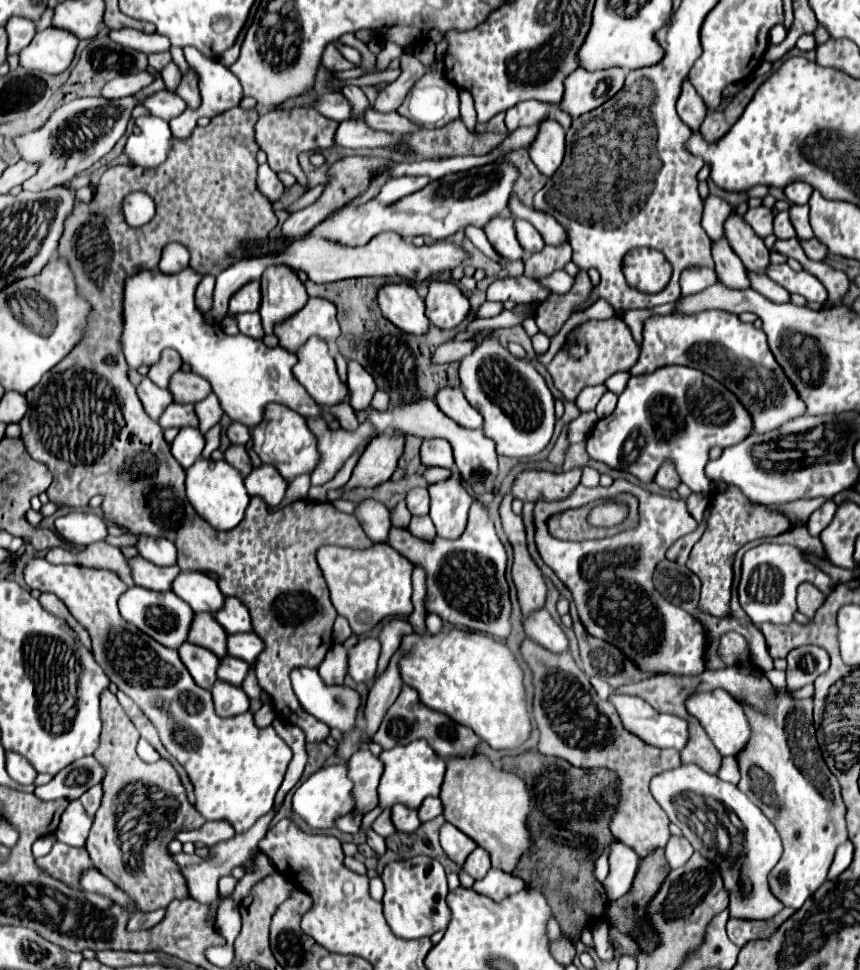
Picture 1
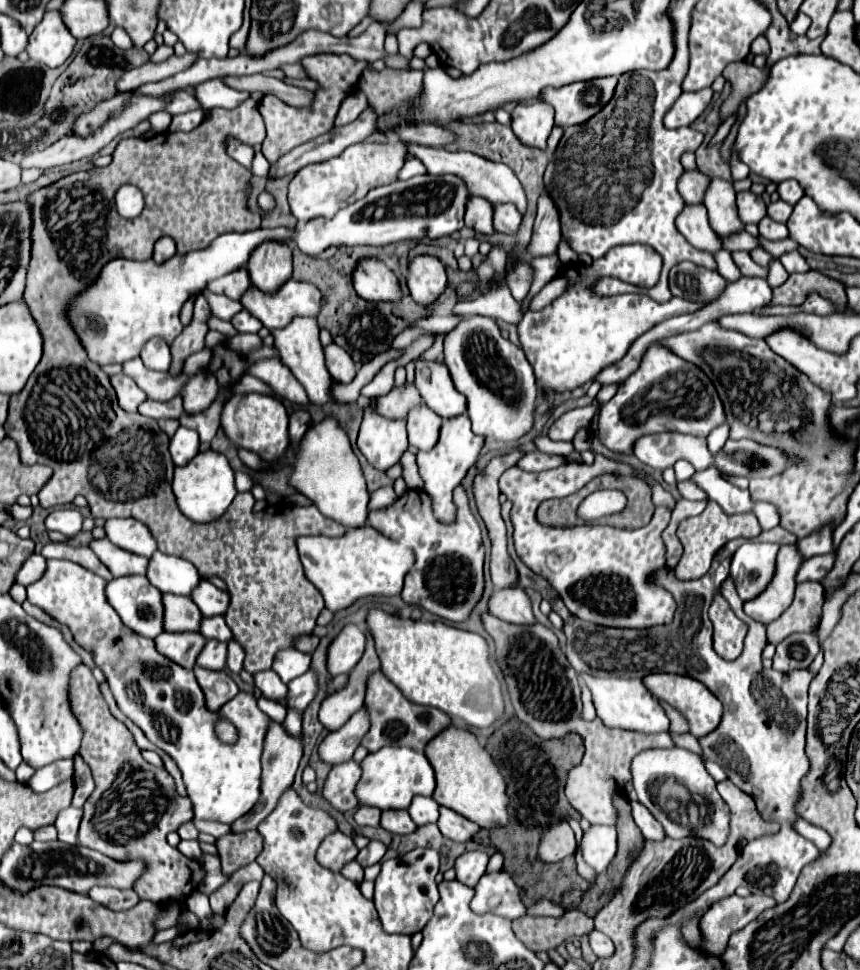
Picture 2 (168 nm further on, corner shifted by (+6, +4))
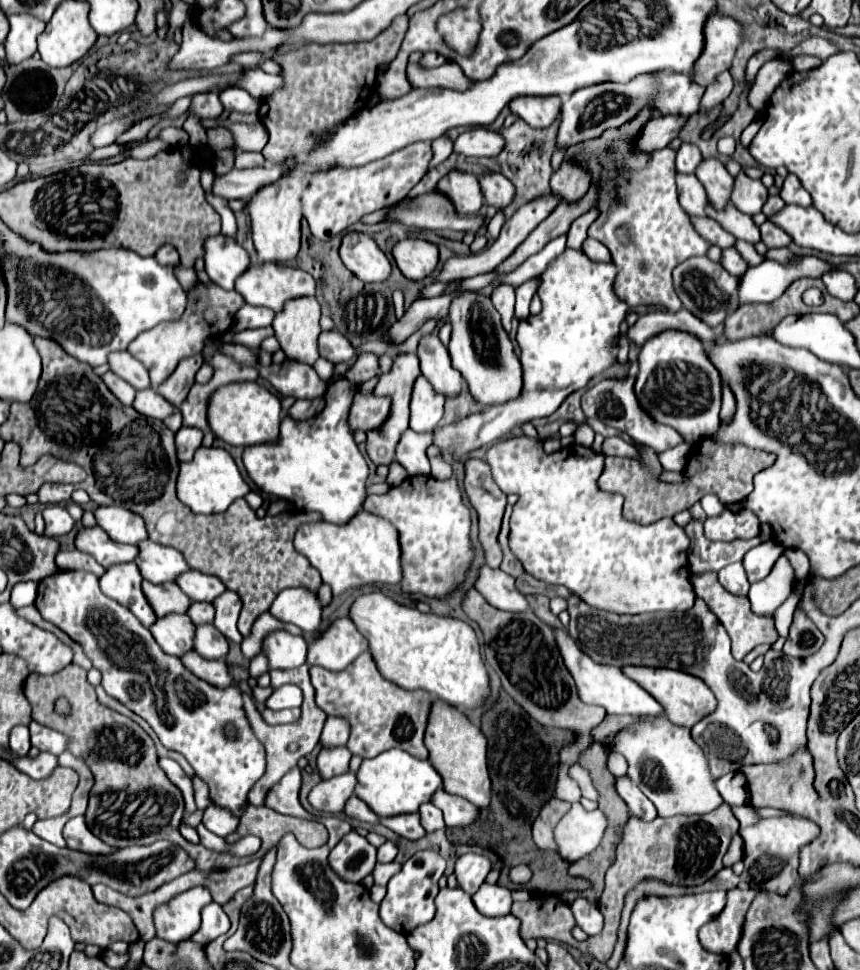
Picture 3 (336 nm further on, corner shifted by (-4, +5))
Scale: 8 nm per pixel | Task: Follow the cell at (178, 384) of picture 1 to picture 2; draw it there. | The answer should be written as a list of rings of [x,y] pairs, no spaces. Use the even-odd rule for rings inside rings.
[[[130,358],[130,362],[122,362],[122,372],[130,376],[152,400],[166,402],[180,394],[180,388],[188,380],[186,374],[180,374],[178,378],[172,378],[168,372],[154,372],[148,370],[140,358]]]

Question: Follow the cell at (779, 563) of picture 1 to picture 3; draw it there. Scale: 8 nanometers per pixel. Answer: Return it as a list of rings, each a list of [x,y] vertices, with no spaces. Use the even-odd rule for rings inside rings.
[[[774,539],[760,543],[756,547],[752,547],[746,555],[744,555],[744,569],[748,573],[748,581],[756,583],[762,581],[770,571],[772,565],[776,563],[776,559],[784,553],[784,547],[780,543],[776,543]]]

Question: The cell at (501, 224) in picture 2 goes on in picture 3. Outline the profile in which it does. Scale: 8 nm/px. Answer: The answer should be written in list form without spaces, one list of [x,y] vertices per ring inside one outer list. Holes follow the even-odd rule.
[[[494,173],[494,177],[480,177],[480,187],[484,189],[486,203],[498,211],[506,209],[516,197],[514,183],[508,181],[502,173]]]

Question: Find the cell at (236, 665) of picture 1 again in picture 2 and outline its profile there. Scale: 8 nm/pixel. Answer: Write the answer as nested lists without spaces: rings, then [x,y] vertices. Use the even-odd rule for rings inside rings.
[[[208,640],[202,648],[202,654],[198,654],[198,666],[208,670],[224,670],[226,668],[226,644]]]

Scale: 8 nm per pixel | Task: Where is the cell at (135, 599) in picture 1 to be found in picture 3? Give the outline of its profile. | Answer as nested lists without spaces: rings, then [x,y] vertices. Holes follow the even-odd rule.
[[[136,563],[108,567],[100,579],[100,587],[110,599],[128,607],[144,627],[152,627],[156,623],[158,617],[142,591],[142,575]]]

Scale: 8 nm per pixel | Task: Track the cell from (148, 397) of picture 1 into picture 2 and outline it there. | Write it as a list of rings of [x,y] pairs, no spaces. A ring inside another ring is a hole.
[[[112,374],[110,384],[114,386],[114,390],[118,394],[118,404],[126,412],[136,412],[138,404],[142,400],[146,400],[146,394],[136,386],[136,382],[124,374]]]

